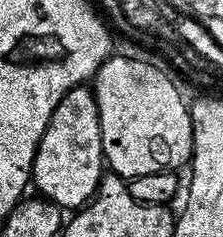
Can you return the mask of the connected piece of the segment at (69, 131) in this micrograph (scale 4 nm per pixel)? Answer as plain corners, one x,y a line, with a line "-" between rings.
82,84
73,86
60,104
56,104
36,148
30,172
33,189
38,189
35,191
41,197
63,211
77,212
94,197
104,173
104,159
98,102
94,99
93,89

